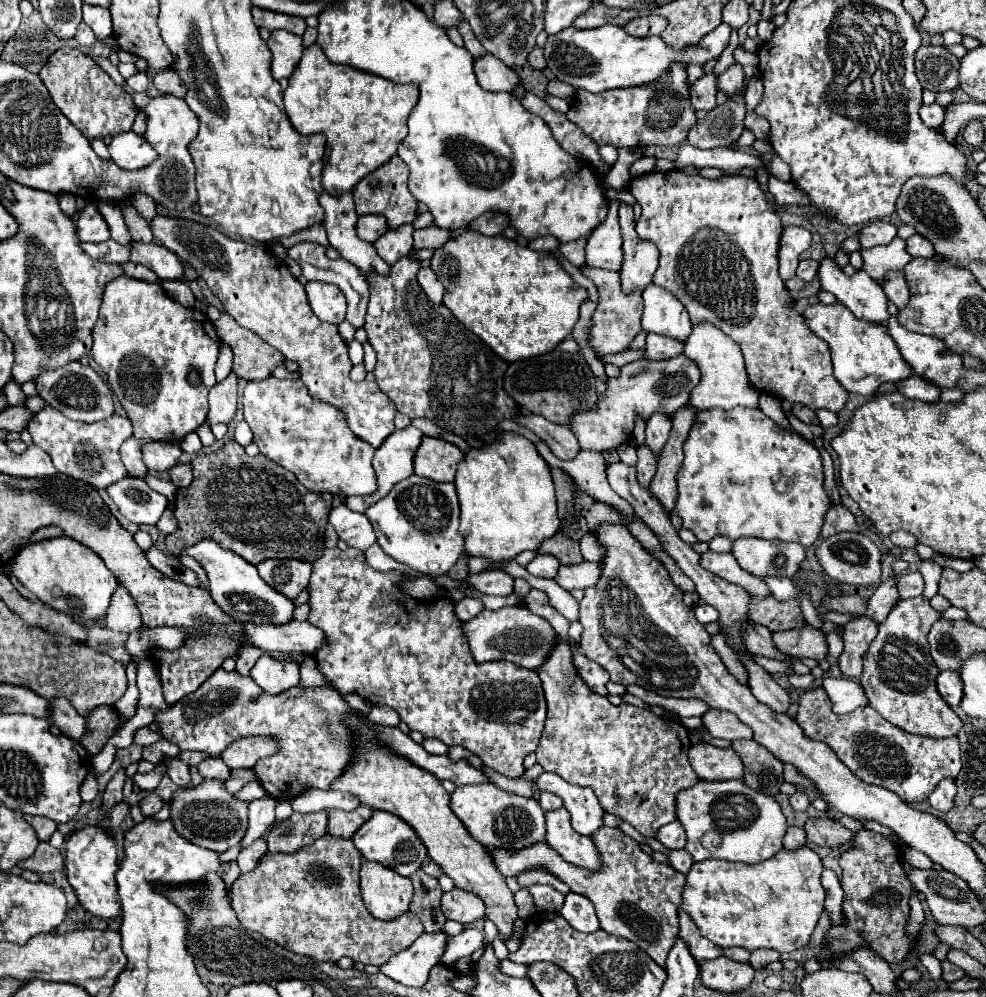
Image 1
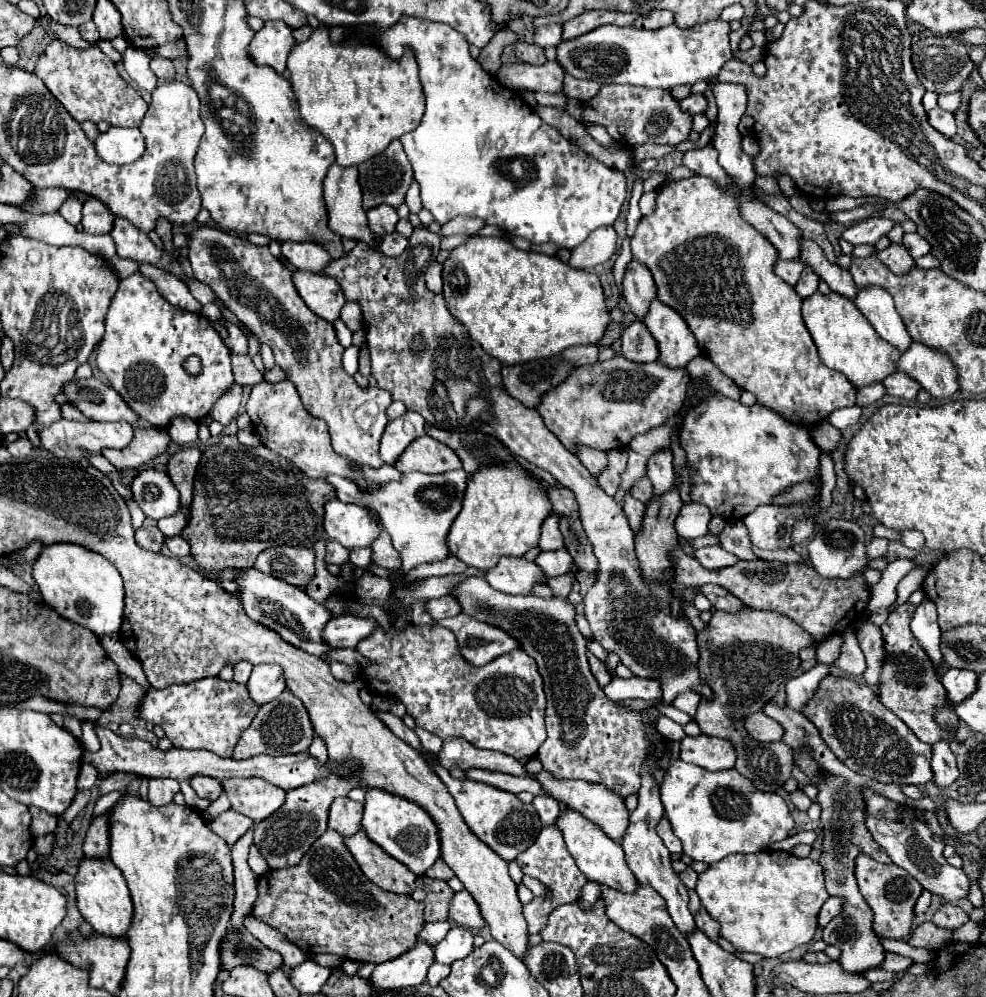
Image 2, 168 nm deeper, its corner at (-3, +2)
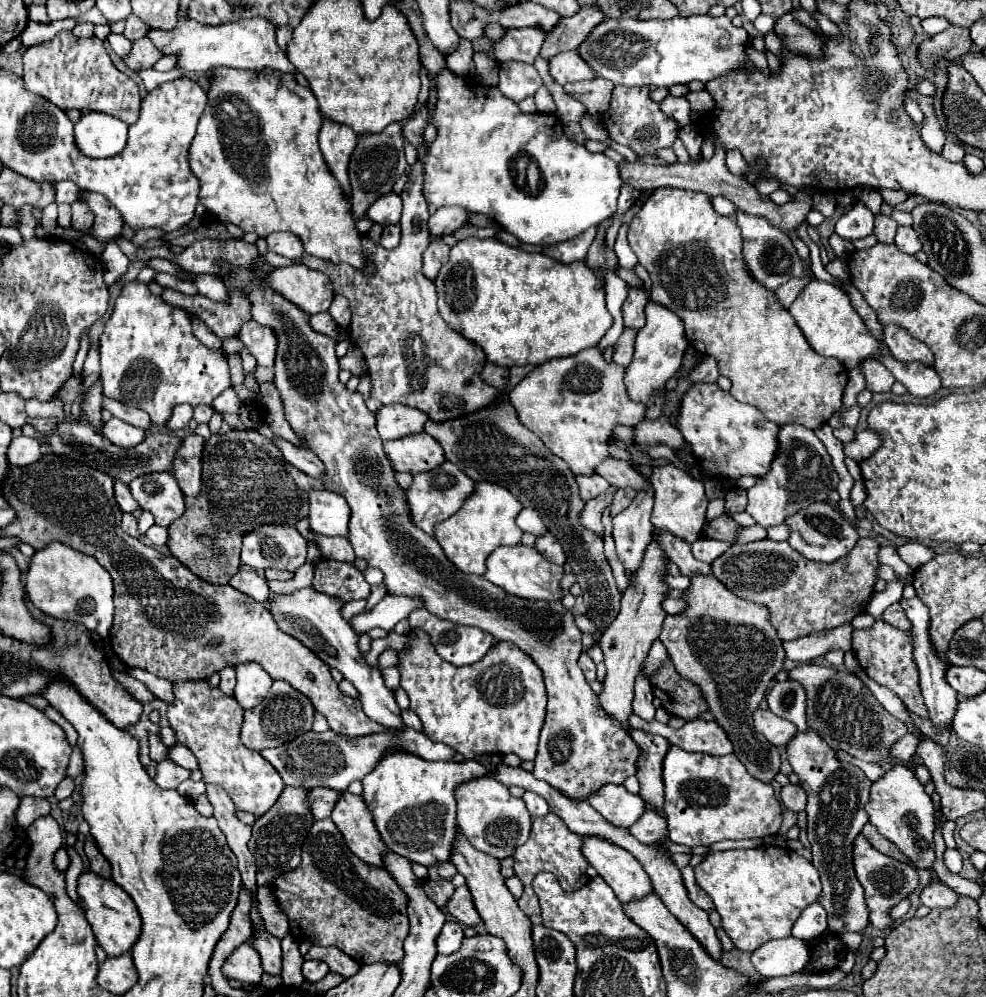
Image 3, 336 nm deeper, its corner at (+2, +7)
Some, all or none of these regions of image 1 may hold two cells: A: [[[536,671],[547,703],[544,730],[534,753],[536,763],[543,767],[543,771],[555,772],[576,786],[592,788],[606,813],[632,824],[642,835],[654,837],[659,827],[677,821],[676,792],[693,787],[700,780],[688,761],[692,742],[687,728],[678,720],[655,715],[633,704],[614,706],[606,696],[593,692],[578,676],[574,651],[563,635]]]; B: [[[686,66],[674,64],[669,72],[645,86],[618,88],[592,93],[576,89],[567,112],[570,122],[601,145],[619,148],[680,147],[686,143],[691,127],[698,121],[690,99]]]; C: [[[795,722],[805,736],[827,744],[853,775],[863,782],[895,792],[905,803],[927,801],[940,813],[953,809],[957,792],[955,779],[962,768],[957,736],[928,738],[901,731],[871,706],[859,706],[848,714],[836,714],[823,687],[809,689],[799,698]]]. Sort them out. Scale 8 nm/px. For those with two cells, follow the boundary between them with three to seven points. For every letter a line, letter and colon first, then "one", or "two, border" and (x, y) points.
A: one
B: one
C: two, border (954, 779), (943, 778), (928, 794), (927, 798)

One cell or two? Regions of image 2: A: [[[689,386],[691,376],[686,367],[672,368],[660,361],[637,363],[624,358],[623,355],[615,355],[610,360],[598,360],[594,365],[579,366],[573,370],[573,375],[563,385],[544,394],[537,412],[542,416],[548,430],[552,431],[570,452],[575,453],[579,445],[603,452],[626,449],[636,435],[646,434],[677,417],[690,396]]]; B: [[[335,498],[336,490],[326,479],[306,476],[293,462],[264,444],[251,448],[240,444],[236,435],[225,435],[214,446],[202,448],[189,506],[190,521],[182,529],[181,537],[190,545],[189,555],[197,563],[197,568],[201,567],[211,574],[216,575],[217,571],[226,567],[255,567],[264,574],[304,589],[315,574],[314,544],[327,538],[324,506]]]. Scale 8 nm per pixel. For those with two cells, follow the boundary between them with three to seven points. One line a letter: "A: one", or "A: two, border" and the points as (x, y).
A: one
B: two, border (312, 549), (291, 545), (267, 547), (255, 558), (254, 566)

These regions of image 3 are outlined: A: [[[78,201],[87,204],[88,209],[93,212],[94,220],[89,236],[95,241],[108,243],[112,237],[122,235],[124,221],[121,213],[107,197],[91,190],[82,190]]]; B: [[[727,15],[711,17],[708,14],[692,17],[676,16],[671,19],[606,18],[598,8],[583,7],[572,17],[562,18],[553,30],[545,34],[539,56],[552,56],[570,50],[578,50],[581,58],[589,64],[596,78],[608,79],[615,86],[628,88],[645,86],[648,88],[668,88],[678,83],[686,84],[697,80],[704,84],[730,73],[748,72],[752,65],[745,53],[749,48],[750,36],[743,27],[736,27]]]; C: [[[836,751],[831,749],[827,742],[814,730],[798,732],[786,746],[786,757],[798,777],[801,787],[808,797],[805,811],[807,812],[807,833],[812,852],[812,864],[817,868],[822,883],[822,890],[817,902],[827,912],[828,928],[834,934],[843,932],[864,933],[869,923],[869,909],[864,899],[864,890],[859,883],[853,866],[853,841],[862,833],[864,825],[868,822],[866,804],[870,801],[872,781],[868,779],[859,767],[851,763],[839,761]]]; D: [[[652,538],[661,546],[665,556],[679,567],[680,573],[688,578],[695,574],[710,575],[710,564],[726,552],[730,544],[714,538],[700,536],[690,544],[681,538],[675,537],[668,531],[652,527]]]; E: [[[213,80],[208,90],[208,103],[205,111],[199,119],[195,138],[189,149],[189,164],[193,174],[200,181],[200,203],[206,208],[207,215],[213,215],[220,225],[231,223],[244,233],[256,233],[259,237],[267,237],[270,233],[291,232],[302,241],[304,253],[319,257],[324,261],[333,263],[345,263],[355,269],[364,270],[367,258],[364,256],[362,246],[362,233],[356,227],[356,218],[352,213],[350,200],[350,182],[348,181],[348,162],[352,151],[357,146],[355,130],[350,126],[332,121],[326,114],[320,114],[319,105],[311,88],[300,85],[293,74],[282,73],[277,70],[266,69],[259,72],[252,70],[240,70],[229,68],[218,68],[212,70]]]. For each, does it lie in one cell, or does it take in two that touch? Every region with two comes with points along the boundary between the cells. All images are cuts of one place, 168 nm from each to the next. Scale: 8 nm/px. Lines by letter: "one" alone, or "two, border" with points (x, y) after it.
A: one
B: two, border (605, 17), (582, 41), (578, 49)
C: one
D: two, border (691, 544), (689, 547), (691, 553), (697, 559), (709, 564)
E: two, border (321, 115), (317, 136), (320, 152), (328, 169), (338, 181), (343, 191), (349, 196)

